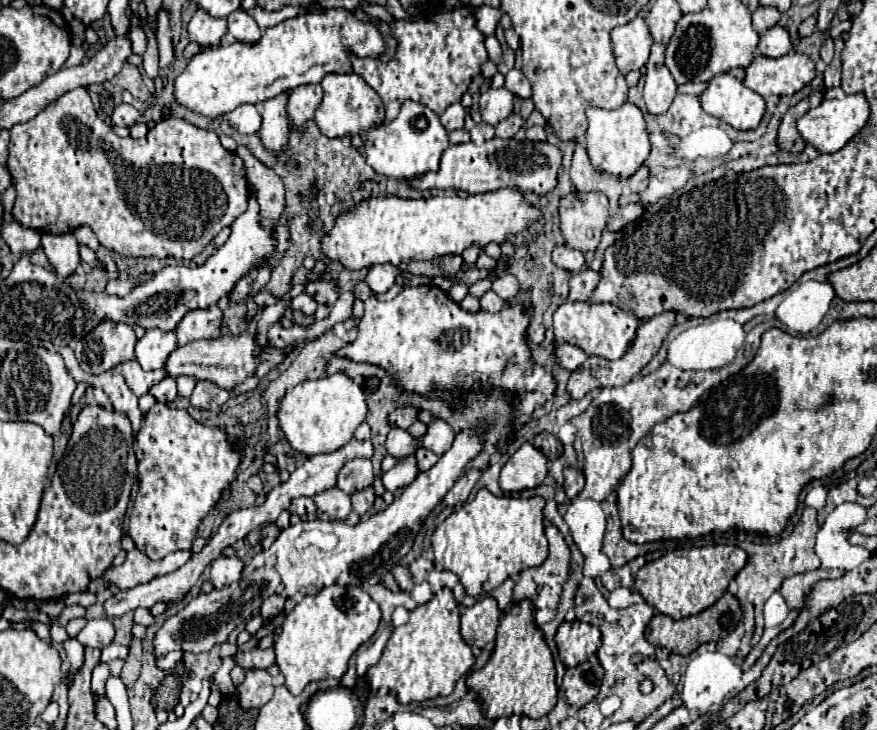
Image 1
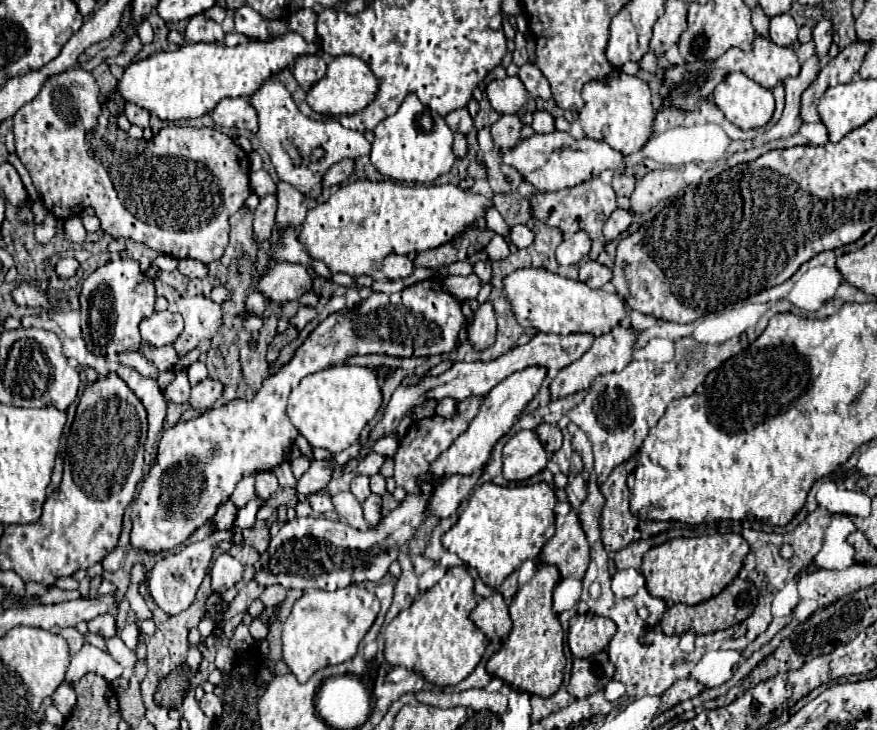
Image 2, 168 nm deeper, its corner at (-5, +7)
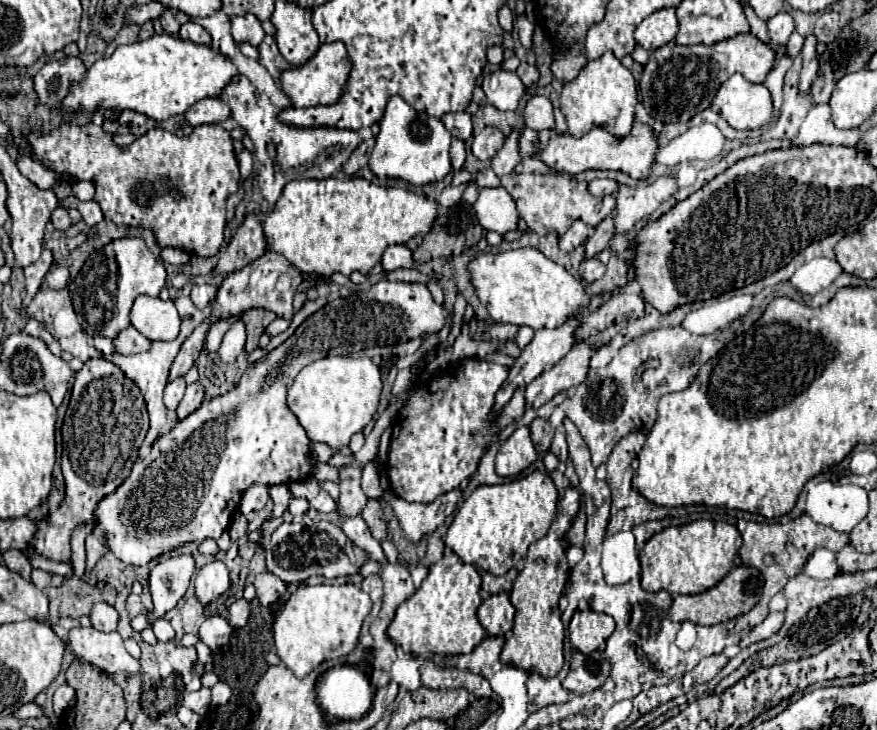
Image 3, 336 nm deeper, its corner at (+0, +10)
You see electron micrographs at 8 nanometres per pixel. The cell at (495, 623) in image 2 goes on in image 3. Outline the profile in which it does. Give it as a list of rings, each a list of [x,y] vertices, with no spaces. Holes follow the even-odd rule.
[[[500,592],[482,602],[482,606],[478,608],[478,618],[490,636],[504,636],[512,630],[514,612],[516,610],[510,602],[510,596],[506,592]]]

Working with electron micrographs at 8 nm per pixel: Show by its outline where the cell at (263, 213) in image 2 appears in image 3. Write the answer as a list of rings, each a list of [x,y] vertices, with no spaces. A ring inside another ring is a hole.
[[[250,214],[246,216],[244,224],[232,236],[230,244],[226,246],[224,256],[220,258],[216,272],[234,272],[242,270],[244,266],[252,264],[256,258],[266,254],[266,238],[262,236],[262,222]]]

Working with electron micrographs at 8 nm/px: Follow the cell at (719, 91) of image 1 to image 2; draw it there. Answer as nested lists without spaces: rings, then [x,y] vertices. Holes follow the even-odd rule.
[[[739,71],[729,73],[715,87],[713,101],[739,129],[763,127],[775,111],[773,93]]]

